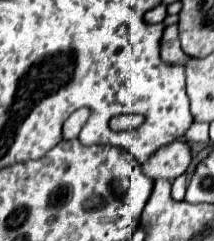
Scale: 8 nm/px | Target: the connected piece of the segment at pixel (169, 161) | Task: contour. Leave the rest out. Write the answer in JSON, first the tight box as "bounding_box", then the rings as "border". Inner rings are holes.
{"bounding_box":[141,142,191,182],"border":[[[173,142],[157,150],[157,154],[153,154],[145,164],[141,164],[141,170],[145,172],[145,176],[153,180],[163,178],[173,182],[177,176],[181,176],[187,170],[189,162],[191,162],[189,146],[185,142]]]}

